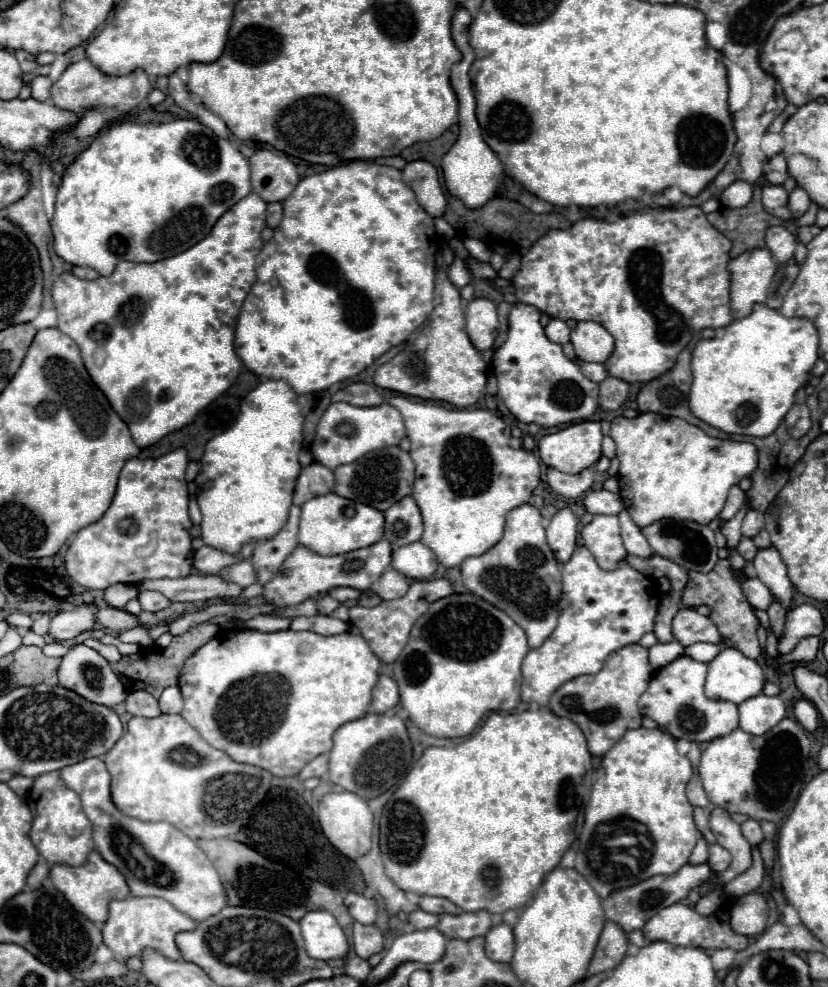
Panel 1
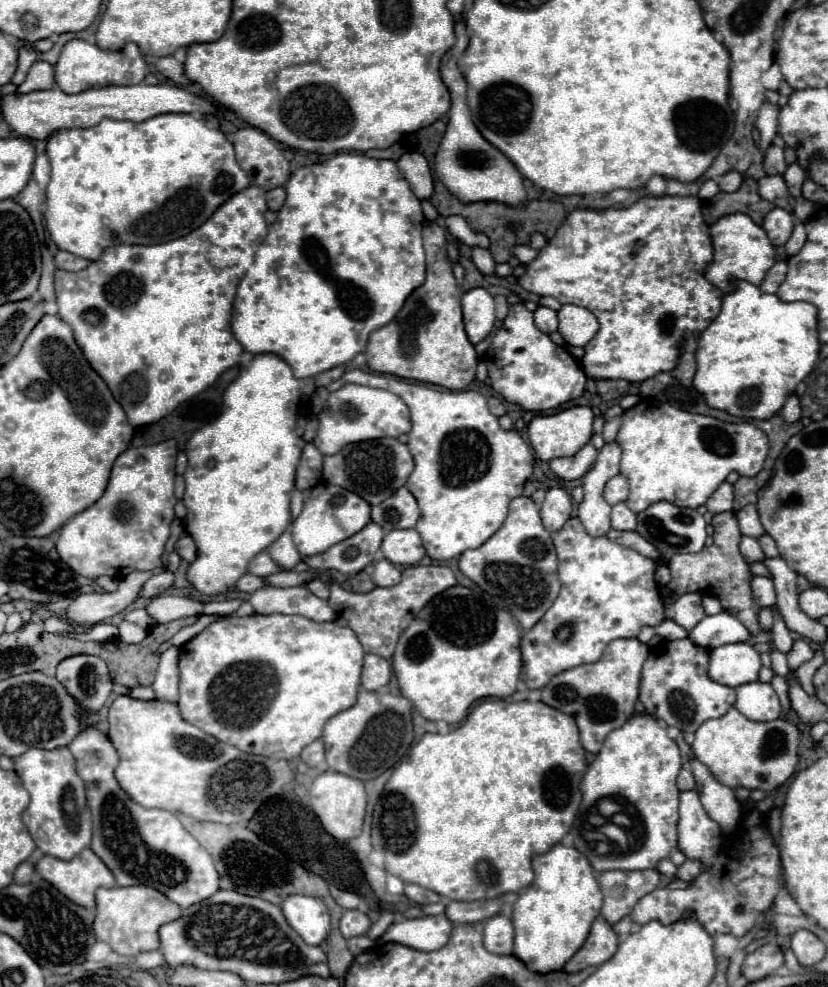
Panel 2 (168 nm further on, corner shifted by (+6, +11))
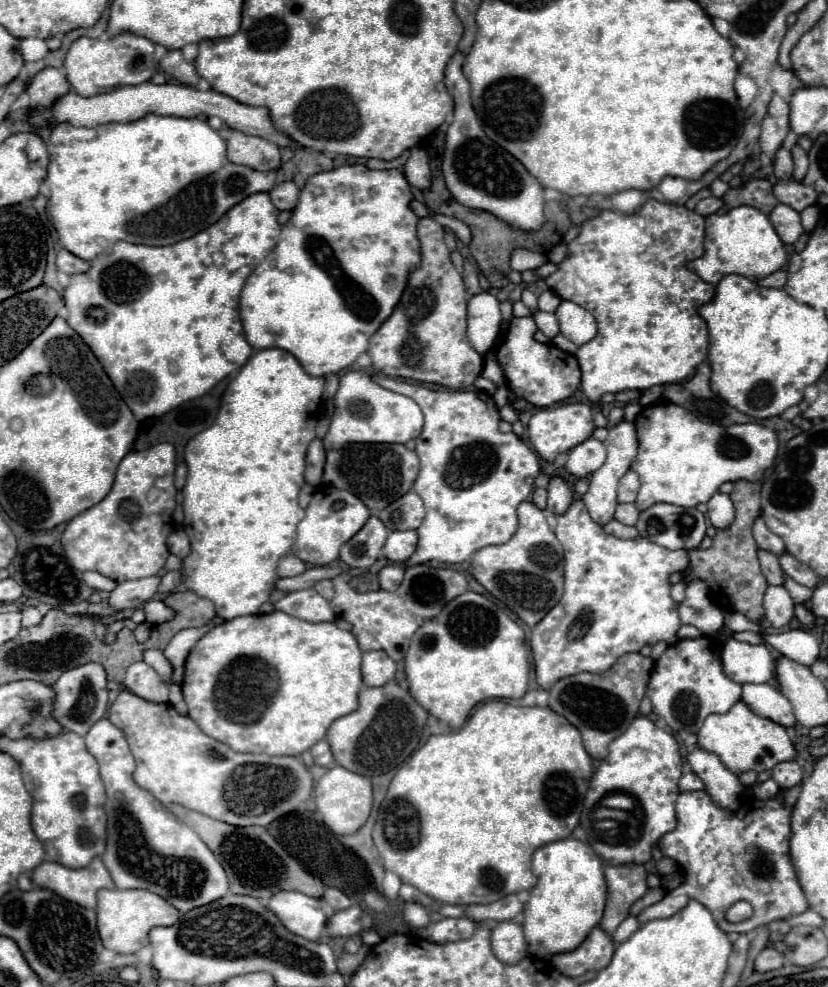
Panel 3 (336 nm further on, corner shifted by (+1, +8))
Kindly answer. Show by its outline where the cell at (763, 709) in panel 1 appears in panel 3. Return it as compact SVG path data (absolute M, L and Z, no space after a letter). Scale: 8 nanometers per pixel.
M742 684L742 700L758 716L766 716L784 728L796 726L790 702L778 688L770 684Z

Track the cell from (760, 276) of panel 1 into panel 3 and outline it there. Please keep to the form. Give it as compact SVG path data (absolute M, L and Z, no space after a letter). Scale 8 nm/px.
M736 206L726 214L706 216L706 238L704 254L696 260L686 262L688 270L696 272L704 282L718 284L726 274L740 274L746 278L764 278L780 270L786 264L786 248L776 234L770 218L752 206Z

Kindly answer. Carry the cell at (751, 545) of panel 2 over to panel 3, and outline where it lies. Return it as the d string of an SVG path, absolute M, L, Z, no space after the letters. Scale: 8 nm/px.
M760 550L760 552L758 552L758 558L760 558L762 574L766 576L768 584L776 584L776 586L782 586L782 584L784 584L784 578L786 578L786 574L784 574L784 572L782 572L782 568L780 568L778 556L774 556L772 552Z

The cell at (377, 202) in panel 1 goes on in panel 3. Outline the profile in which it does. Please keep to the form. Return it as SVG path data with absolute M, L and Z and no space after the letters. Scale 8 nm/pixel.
M346 164L346 166L334 168L330 172L314 174L306 182L300 198L298 198L298 204L292 212L290 222L284 224L280 242L270 252L270 256L266 256L266 260L256 266L256 270L248 276L248 280L242 288L240 318L242 318L246 340L256 350L262 350L262 348L288 350L290 354L294 354L298 358L298 362L302 364L302 368L306 368L306 372L310 376L338 374L340 370L348 368L360 354L364 354L368 350L370 336L380 328L382 320L386 320L386 316L390 316L390 312L394 310L394 304L398 304L398 296L402 296L402 288L406 286L406 272L410 272L410 268L414 268L414 264L418 264L418 238L414 236L414 224L418 222L418 216L408 208L412 198L414 196L410 192L410 186L400 170L368 170L364 164L354 164L354 166Z

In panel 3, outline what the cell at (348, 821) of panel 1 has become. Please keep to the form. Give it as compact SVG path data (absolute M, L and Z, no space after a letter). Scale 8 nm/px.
M342 766L330 768L316 784L316 806L322 814L324 824L338 836L354 834L370 816L372 810L372 782L368 776L350 772Z

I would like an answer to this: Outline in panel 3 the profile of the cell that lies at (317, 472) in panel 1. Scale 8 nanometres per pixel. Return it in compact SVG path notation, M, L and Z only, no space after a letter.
M314 438L308 446L306 454L306 482L312 486L318 486L322 482L322 470L326 462L326 450L322 446L320 438Z

